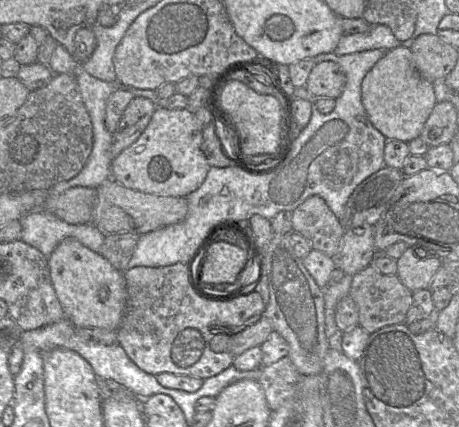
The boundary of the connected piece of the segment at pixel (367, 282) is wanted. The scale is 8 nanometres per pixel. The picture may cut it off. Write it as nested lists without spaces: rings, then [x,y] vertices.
[[[371,265],[353,276],[349,296],[357,305],[359,326],[369,334],[385,326],[405,323],[406,314],[413,305],[413,292],[397,275],[384,275]]]

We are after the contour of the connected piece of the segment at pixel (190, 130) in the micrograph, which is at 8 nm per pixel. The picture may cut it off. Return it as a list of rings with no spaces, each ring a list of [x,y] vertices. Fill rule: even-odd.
[[[157,107],[137,140],[113,159],[111,178],[139,192],[187,197],[202,185],[211,167],[201,150],[203,128],[195,114],[187,108]]]

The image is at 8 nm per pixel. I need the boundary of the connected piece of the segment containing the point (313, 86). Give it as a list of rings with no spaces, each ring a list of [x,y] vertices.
[[[324,61],[313,67],[306,82],[306,88],[316,99],[336,99],[344,91],[346,82],[346,73],[339,64]]]

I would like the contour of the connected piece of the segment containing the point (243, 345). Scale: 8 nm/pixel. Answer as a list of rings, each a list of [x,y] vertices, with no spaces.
[[[262,313],[257,317],[252,317],[235,335],[214,333],[210,348],[215,353],[226,352],[237,357],[250,348],[261,346],[272,331],[270,319]]]

